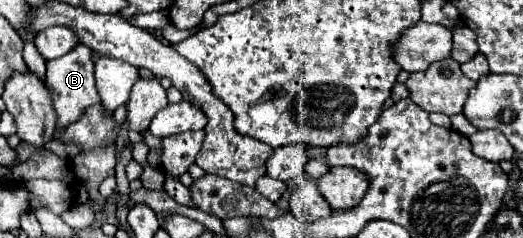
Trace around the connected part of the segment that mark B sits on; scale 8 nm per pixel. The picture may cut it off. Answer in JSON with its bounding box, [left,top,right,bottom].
[45,43,99,127]

